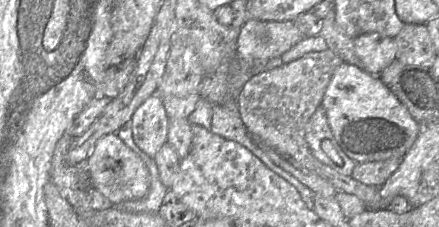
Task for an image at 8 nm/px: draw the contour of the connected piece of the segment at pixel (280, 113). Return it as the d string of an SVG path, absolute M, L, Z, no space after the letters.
M327 48L321 52L307 53L292 62L264 71L243 85L237 98L237 107L245 127L256 141L317 174L338 192L357 196L368 206L377 198L379 187L363 184L324 165L314 157L305 140L306 124L321 104L335 69L342 63L344 61Z

